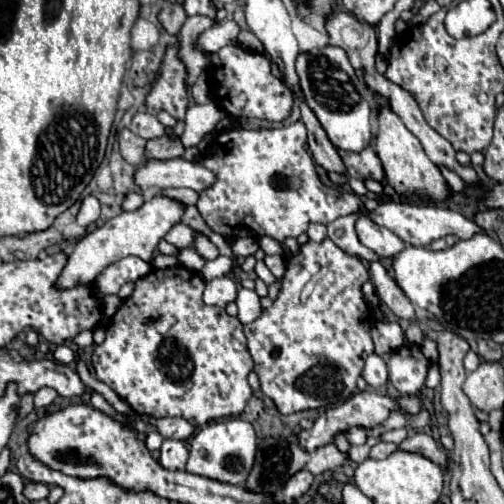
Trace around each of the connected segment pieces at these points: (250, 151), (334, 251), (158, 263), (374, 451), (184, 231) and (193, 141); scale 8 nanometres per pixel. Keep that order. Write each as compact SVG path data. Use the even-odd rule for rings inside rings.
M299 120L285 128L273 128L273 130L225 130L221 132L215 142L209 146L207 156L201 158L201 164L207 166L217 174L217 182L203 190L197 202L197 208L205 222L219 232L223 238L241 238L243 234L249 234L253 238L271 236L279 242L285 238L297 238L301 232L307 230L309 222L321 222L329 224L339 216L347 214L359 214L361 212L361 200L353 192L337 190L325 186L317 172L313 158L309 150L305 148L307 142L307 130L305 124Z
M325 238L323 242L309 240L299 246L297 254L287 256L287 270L277 300L271 308L263 310L257 320L245 324L247 348L253 356L261 390L275 402L281 414L343 404L357 390L355 382L363 372L365 358L373 354L373 318L361 290L365 282L369 282L369 270L363 262L359 258L351 258L351 254L343 254L331 238Z
M158 254L152 261L151 264L157 269L172 268L179 264L177 256L167 256Z
M379 442L371 448L371 454L369 458L387 458L391 452L395 452L397 446L395 444L385 444L385 442Z
M179 222L179 224L175 224L175 226L167 232L165 240L167 240L169 244L177 246L179 250L183 250L183 248L191 248L191 246L193 246L195 236L197 236L197 232L195 232L191 226Z
M193 104L189 110L187 110L187 118L185 118L185 132L181 136L181 142L185 148L191 148L191 146L197 146L201 142L201 138L215 130L217 122L223 118L223 110L217 106L217 104L203 104L203 106L197 106Z

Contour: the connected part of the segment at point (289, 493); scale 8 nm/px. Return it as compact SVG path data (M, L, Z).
M299 470L285 482L283 496L287 500L299 500L311 488L311 484L313 484L313 474L309 470Z

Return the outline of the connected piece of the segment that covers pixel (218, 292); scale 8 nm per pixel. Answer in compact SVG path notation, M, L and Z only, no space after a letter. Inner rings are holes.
M227 276L215 278L215 280L207 282L207 286L205 286L205 294L203 294L203 302L205 304L211 304L211 306L227 306L235 298L237 298L237 286Z

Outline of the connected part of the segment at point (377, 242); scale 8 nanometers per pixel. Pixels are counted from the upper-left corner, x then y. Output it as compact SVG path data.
M359 218L355 222L355 230L357 230L361 244L375 250L383 258L393 258L395 254L399 254L407 246L397 234L391 234L391 230L377 226L369 218Z

